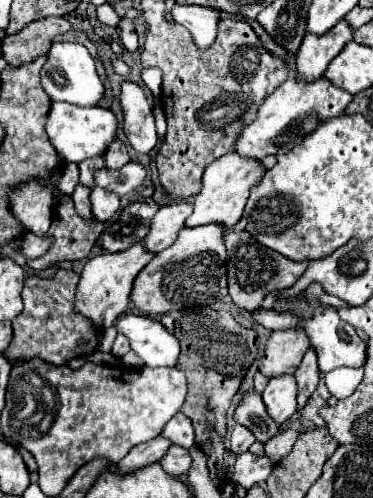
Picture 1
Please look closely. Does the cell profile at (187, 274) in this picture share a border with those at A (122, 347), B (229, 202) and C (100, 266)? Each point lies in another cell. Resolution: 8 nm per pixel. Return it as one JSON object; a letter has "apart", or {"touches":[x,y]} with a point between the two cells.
{"A":"apart","B":{"touches":[205,225]},"C":{"touches":[136,278]}}

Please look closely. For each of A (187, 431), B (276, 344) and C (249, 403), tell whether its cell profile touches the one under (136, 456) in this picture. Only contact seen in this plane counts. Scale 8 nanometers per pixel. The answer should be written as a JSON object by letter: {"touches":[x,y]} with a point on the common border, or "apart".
{"A":{"touches":[166,439]},"B":"apart","C":"apart"}

